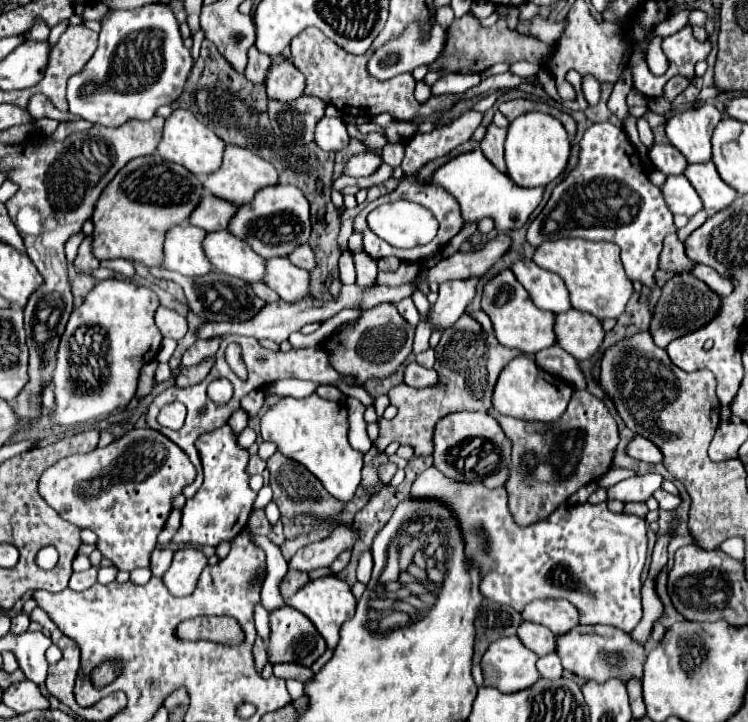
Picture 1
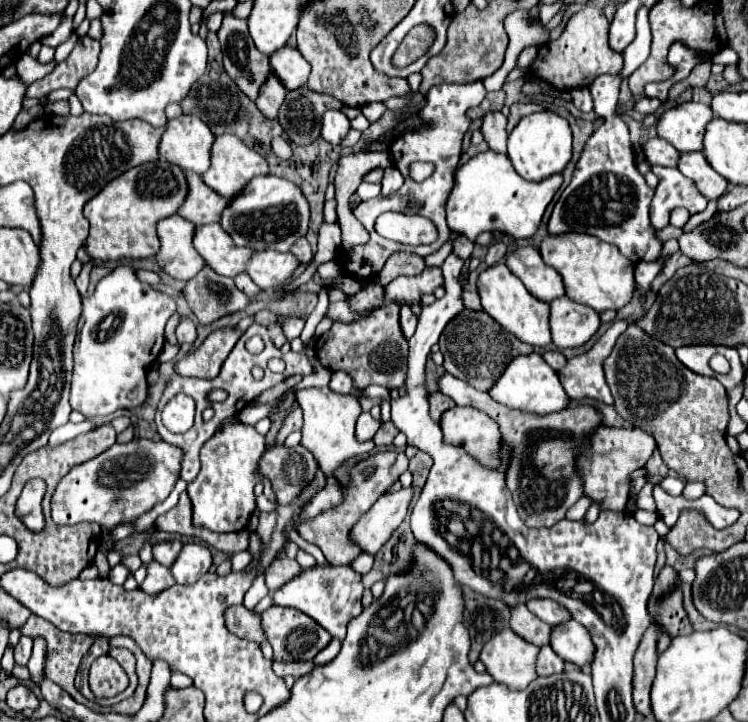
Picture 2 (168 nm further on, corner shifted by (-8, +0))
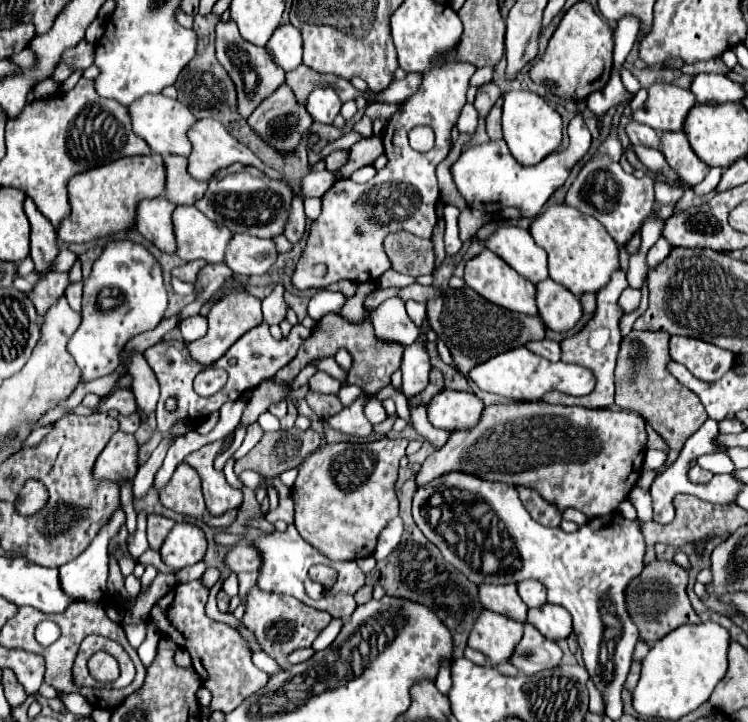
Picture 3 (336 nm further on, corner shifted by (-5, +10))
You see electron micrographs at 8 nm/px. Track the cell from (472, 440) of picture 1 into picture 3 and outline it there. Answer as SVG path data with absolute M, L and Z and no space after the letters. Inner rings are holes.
M442 390L428 402L428 420L436 428L452 430L452 428L470 428L478 424L478 416L482 416L484 402L472 392L458 390Z

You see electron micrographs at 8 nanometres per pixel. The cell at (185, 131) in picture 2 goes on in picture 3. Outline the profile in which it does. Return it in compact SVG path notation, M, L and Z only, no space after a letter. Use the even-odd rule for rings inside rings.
M148 94L136 100L134 104L130 104L128 110L132 116L134 132L148 142L152 152L158 152L162 156L166 154L190 156L190 140L186 136L186 130L190 130L190 124L194 124L196 118L184 104L180 104L178 100L166 98L162 94Z

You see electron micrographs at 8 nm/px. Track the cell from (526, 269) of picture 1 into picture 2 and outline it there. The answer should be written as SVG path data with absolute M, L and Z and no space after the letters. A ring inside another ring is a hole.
M519 246L507 254L505 264L535 298L543 302L551 302L553 298L565 294L561 276L543 262L537 248Z

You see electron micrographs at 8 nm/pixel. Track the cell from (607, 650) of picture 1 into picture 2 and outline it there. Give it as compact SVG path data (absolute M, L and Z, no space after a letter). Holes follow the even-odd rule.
M567 620L551 630L549 646L565 662L573 662L577 666L585 666L593 660L593 642L589 638L589 632L573 620Z

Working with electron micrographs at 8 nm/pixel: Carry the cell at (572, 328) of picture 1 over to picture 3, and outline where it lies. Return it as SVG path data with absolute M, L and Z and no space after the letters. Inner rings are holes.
M550 278L536 286L536 304L546 328L560 334L572 330L582 318L580 298Z

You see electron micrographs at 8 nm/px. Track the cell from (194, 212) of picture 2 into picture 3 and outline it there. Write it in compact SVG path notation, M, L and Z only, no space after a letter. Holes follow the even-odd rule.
M166 156L166 198L174 204L192 206L206 194L206 182L194 180L186 172L186 158Z

